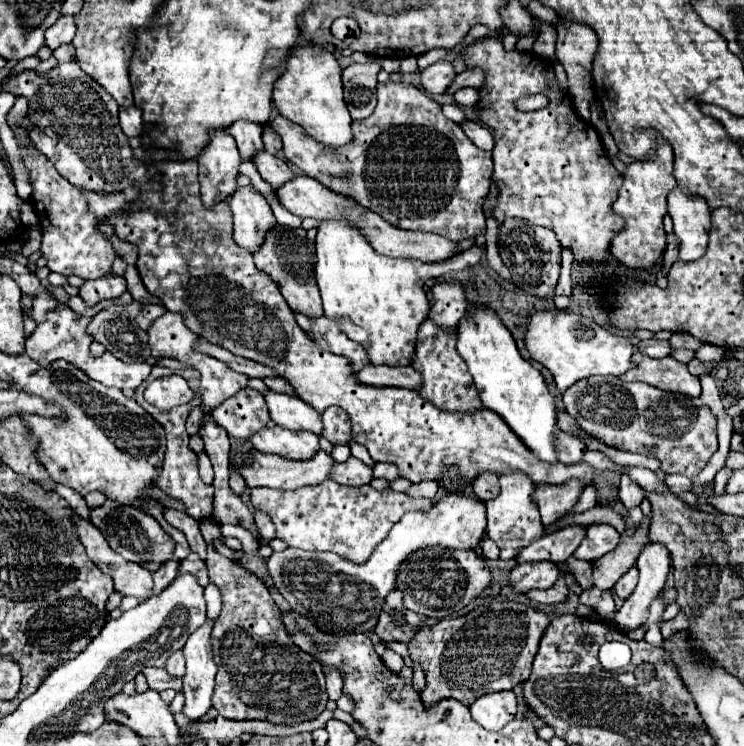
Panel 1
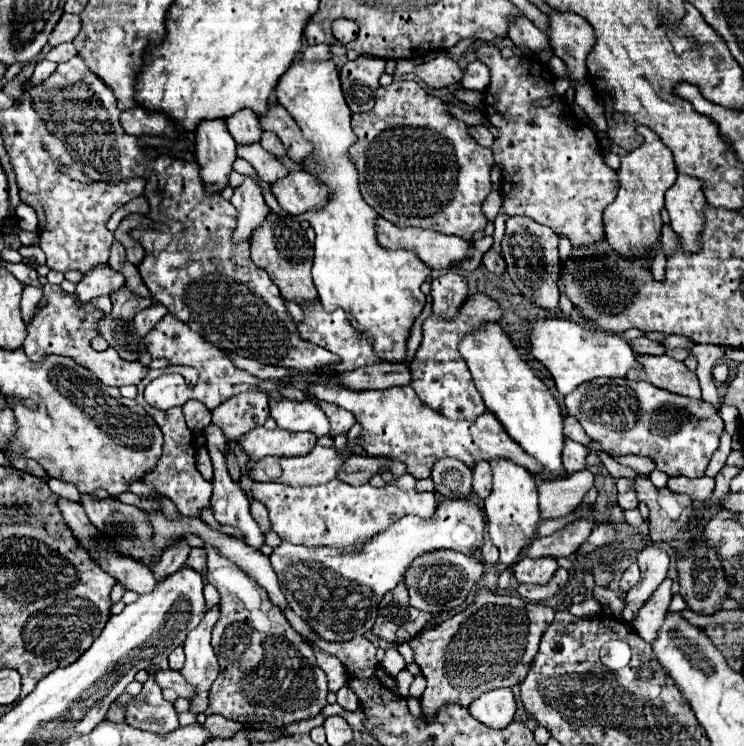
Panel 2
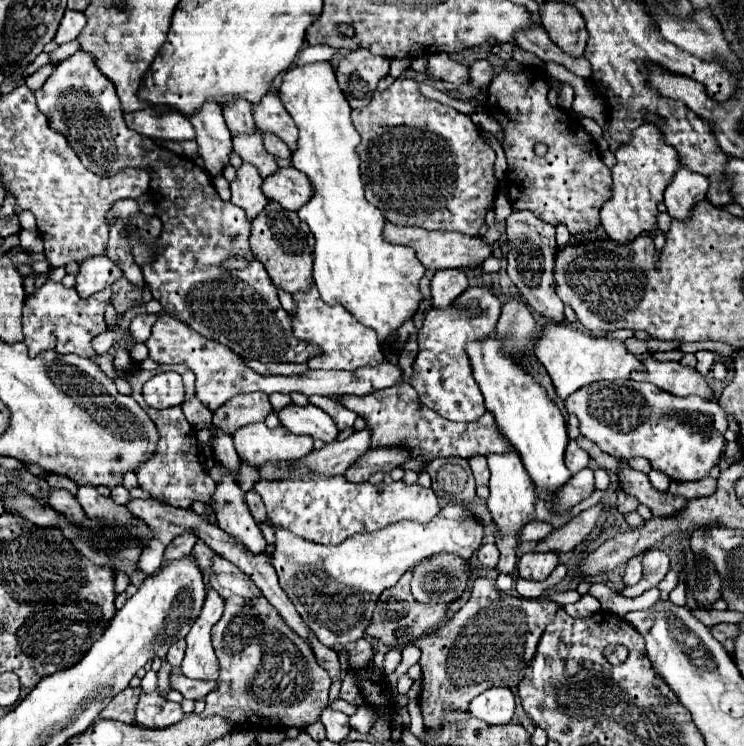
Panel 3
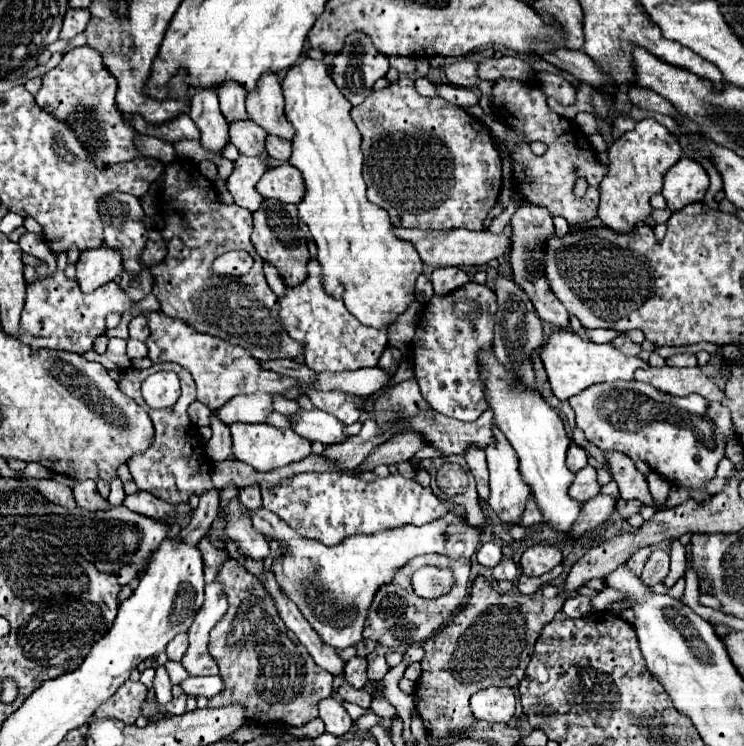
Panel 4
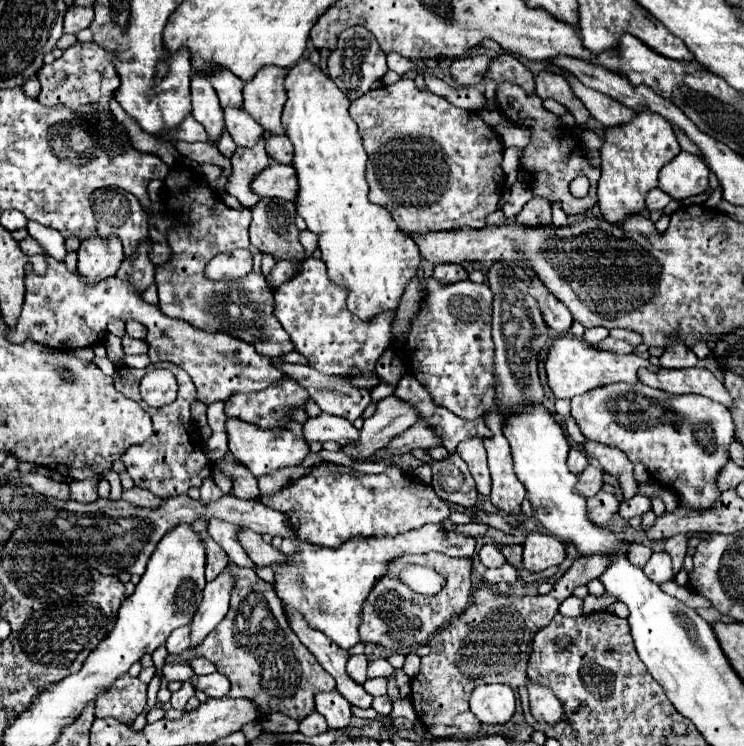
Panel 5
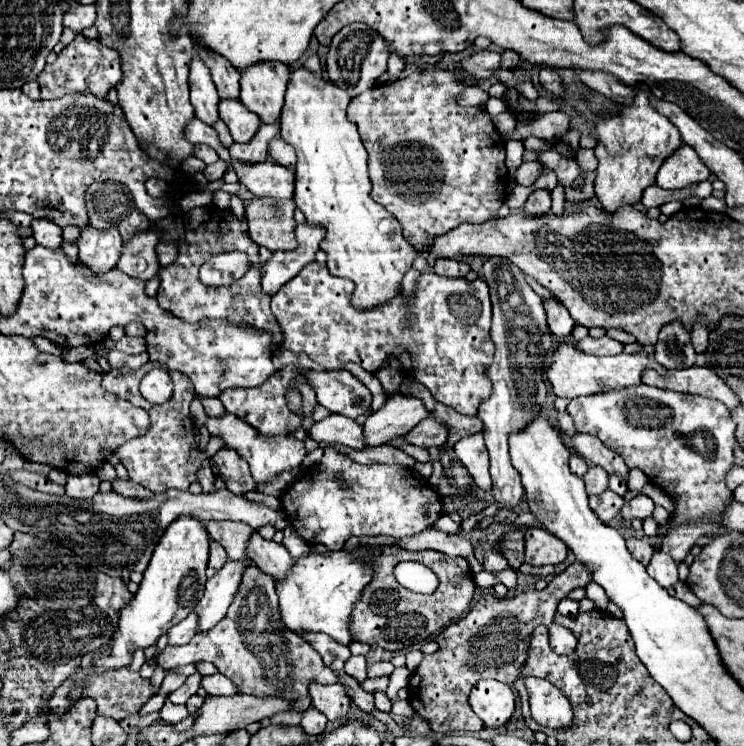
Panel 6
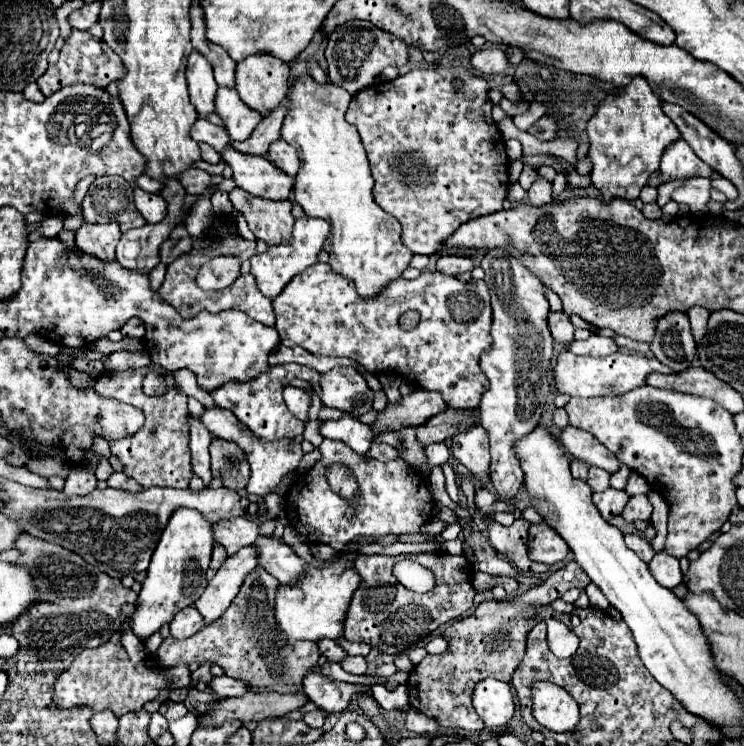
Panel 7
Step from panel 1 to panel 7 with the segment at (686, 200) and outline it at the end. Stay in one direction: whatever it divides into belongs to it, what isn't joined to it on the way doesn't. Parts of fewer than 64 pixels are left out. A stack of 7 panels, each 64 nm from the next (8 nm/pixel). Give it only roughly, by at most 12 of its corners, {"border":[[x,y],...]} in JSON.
{"border":[[686,140],[664,152],[660,172],[668,180],[712,176]]}

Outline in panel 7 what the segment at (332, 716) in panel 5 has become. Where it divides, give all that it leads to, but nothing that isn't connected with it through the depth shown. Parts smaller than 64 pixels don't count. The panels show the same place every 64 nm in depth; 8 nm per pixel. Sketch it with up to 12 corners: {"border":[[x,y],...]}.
{"border":[[320,668],[304,676],[308,698],[342,712],[352,694],[370,686],[328,680]]}

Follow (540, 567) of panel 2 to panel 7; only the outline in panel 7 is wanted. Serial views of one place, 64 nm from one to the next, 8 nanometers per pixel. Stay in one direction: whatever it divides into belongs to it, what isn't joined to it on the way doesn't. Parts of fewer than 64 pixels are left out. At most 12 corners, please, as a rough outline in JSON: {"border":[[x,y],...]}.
{"border":[[548,524],[530,526],[530,558],[556,564],[570,552]]}

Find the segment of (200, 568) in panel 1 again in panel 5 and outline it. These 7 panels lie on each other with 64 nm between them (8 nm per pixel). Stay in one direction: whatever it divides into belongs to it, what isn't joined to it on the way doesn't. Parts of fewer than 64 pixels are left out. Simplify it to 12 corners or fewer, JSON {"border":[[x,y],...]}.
{"border":[[208,534],[206,546],[206,580],[216,578],[226,566],[228,556]]}

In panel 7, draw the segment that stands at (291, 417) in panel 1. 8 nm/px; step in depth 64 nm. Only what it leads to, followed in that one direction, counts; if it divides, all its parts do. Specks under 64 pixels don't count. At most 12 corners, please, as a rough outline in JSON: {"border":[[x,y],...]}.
{"border":[[344,416],[326,420],[324,438],[346,442],[354,452],[368,454],[378,438],[372,426]]}

